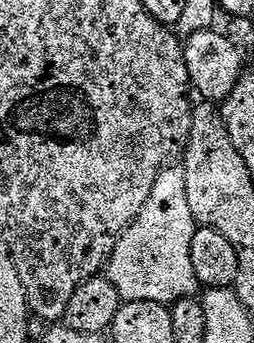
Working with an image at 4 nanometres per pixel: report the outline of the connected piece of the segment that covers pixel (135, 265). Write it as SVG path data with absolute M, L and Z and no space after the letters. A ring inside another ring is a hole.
M159 181L152 190L148 205L137 215L132 227L121 234L107 264L107 278L116 285L120 298L130 302L151 300L153 303L171 305L178 299L190 298L199 285L194 277L194 263L191 261L191 245L194 243L197 222L187 202L186 185L183 181L165 182ZM165 206L169 206L169 215L159 210ZM159 221L160 229L168 232L167 240L161 249L147 249L151 243L147 239L141 239L141 236Z

